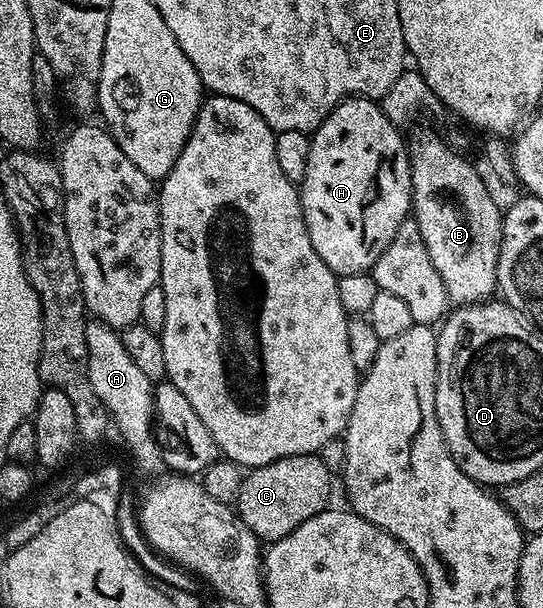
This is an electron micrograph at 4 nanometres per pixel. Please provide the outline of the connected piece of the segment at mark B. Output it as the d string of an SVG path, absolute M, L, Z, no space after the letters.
M418 131L408 139L410 156L410 198L412 218L424 237L428 257L436 265L440 279L444 281L447 300L454 305L481 303L495 294L498 286L498 258L502 240L503 212L498 211L498 203L490 196L482 175L461 155L453 151L434 131Z

